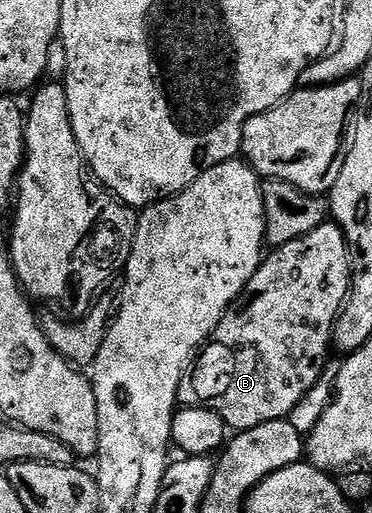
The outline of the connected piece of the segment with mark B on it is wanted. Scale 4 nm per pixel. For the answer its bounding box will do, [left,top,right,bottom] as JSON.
[188,225,352,431]

